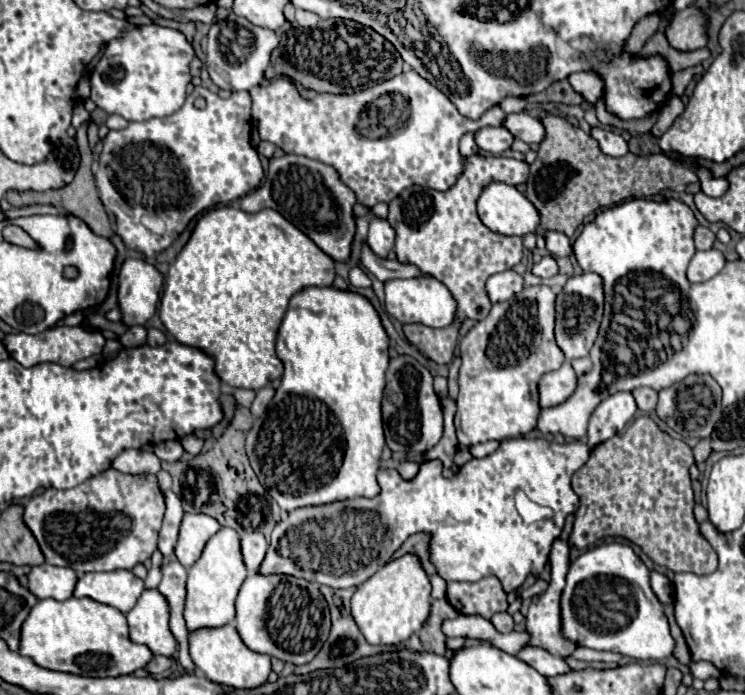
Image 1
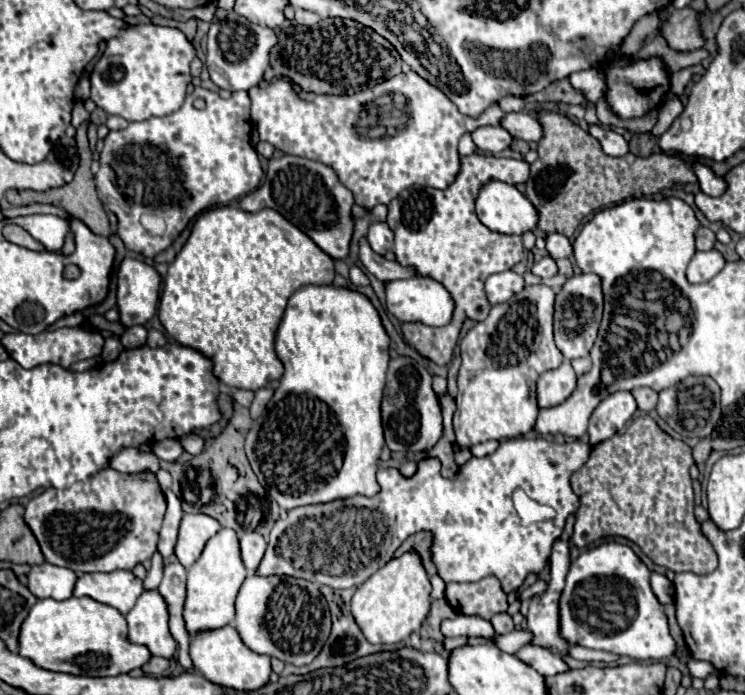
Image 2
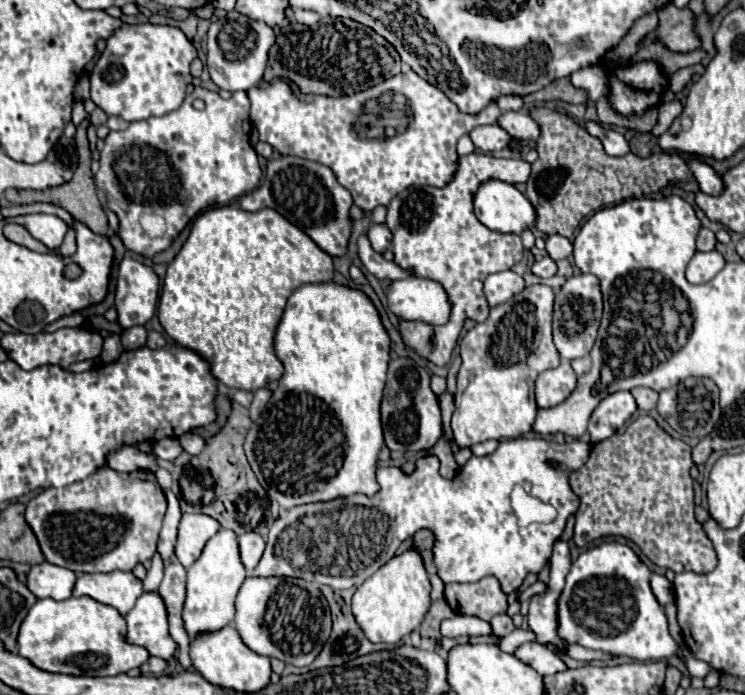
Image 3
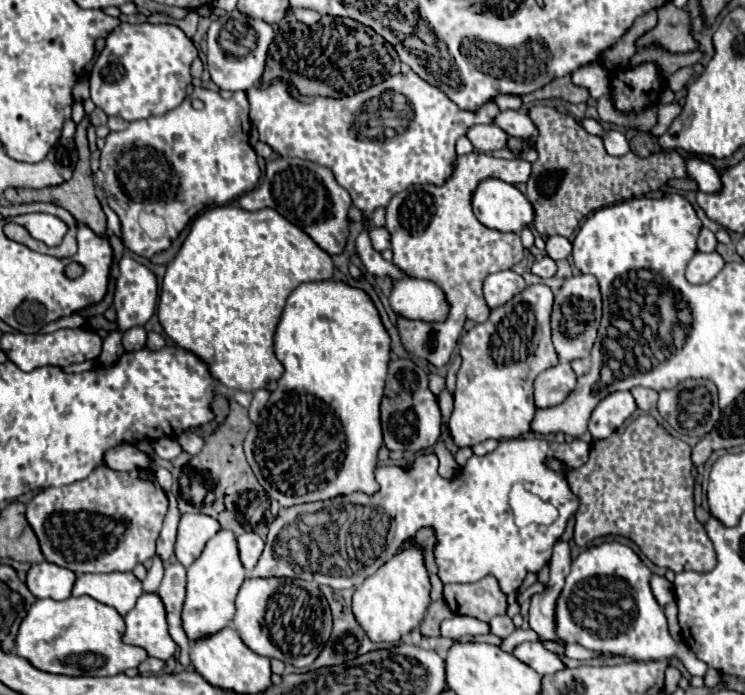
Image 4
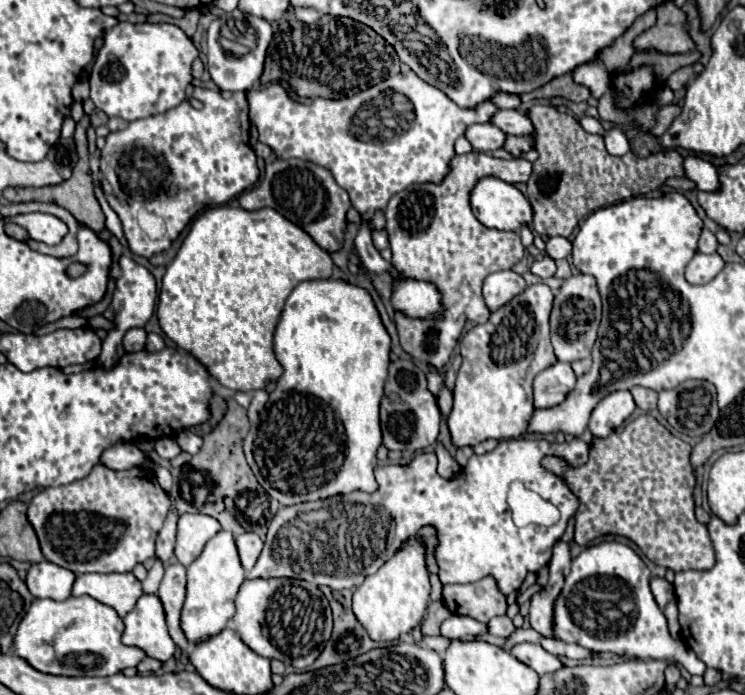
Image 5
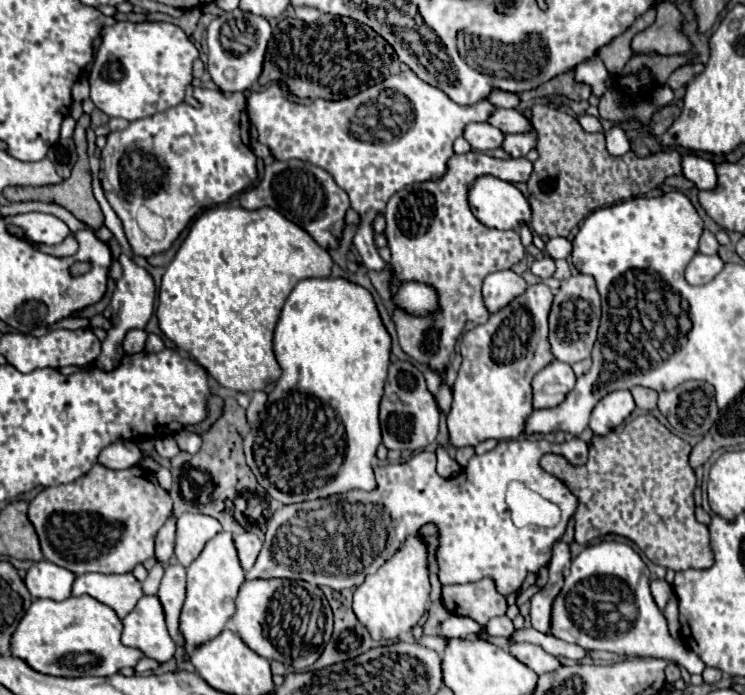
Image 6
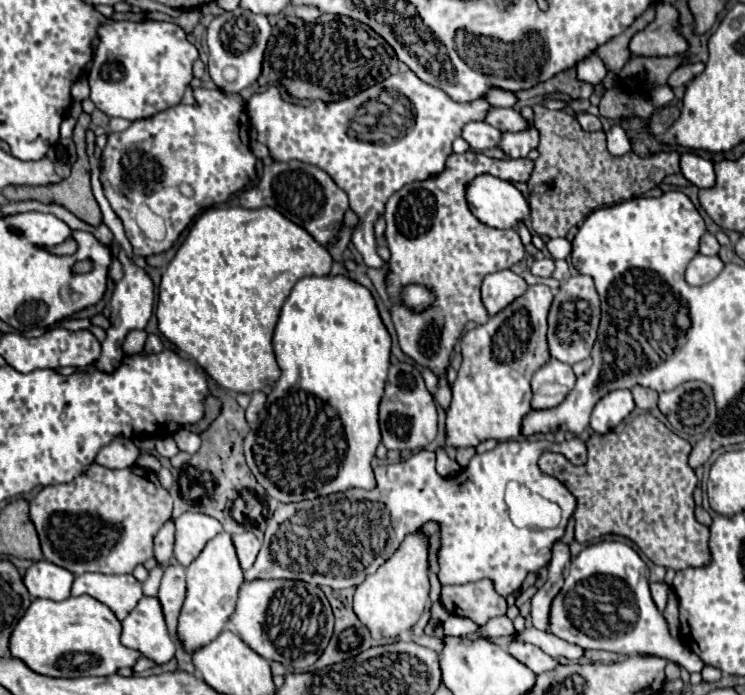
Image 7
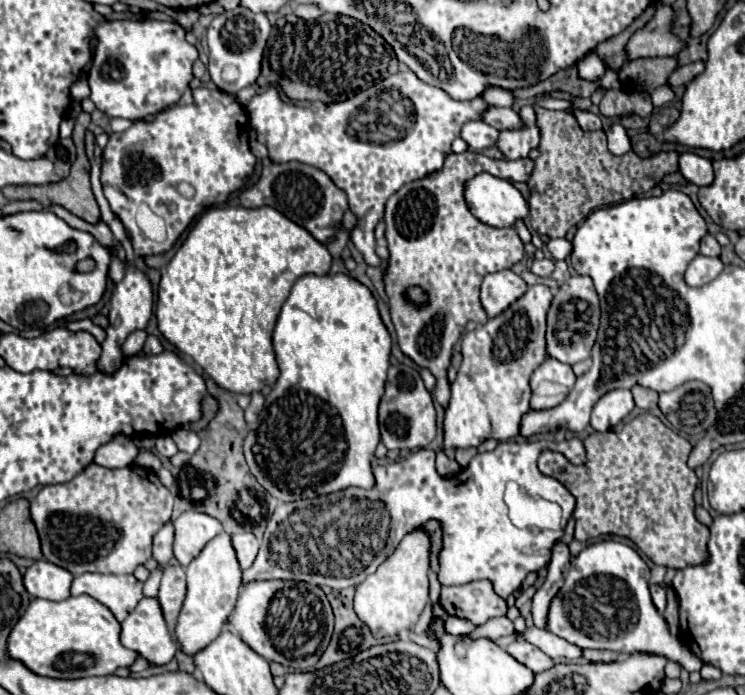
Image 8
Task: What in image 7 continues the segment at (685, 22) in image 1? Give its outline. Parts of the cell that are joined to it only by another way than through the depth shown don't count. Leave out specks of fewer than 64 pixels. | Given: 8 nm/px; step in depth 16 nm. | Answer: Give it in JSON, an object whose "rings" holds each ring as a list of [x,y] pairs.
{"rings":[[[656,4],[656,20],[632,38],[632,56],[676,56],[690,48],[688,40],[678,32],[680,14],[668,4]]]}

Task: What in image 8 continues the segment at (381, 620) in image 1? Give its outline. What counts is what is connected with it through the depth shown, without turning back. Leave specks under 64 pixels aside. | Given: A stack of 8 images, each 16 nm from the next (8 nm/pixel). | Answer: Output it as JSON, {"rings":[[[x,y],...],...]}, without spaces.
{"rings":[[[418,528],[406,534],[400,546],[394,550],[394,554],[384,564],[380,564],[374,574],[366,576],[366,580],[356,588],[354,612],[370,628],[372,636],[376,638],[396,636],[418,622],[424,606],[430,602],[428,554],[430,554],[430,538],[422,528]]]}

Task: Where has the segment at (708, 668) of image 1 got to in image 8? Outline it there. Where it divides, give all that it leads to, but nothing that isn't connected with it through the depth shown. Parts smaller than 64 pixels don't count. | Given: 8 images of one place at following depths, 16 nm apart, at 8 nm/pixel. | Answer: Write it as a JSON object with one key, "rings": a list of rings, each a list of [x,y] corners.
{"rings":[[[604,540],[586,546],[572,560],[566,582],[550,604],[548,630],[580,648],[656,654],[678,662],[688,672],[700,672],[702,660],[678,638],[672,638],[664,616],[650,602],[648,578],[646,562],[628,544]]]}

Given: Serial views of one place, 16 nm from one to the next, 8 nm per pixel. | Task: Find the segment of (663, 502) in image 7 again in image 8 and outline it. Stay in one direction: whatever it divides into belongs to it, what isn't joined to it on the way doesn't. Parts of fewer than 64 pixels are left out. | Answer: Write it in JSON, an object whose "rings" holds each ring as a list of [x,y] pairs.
{"rings":[[[644,412],[636,416],[634,420],[626,422],[622,432],[592,432],[584,440],[588,460],[582,466],[568,464],[568,460],[558,452],[544,452],[538,460],[538,468],[560,480],[576,498],[576,540],[588,542],[596,536],[616,534],[630,538],[654,564],[666,566],[666,568],[686,568],[688,564],[704,564],[708,560],[708,528],[700,524],[694,516],[694,490],[698,484],[698,478],[692,468],[688,468],[686,460],[692,450],[690,442],[672,432],[668,426],[664,426],[656,416]]]}

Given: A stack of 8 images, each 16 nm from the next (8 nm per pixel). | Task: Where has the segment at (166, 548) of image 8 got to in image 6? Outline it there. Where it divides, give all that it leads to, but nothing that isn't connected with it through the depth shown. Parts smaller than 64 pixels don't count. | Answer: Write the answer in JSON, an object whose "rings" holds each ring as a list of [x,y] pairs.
{"rings":[[[170,514],[156,536],[156,558],[162,564],[168,564],[174,554],[174,534],[176,534],[176,516]]]}

